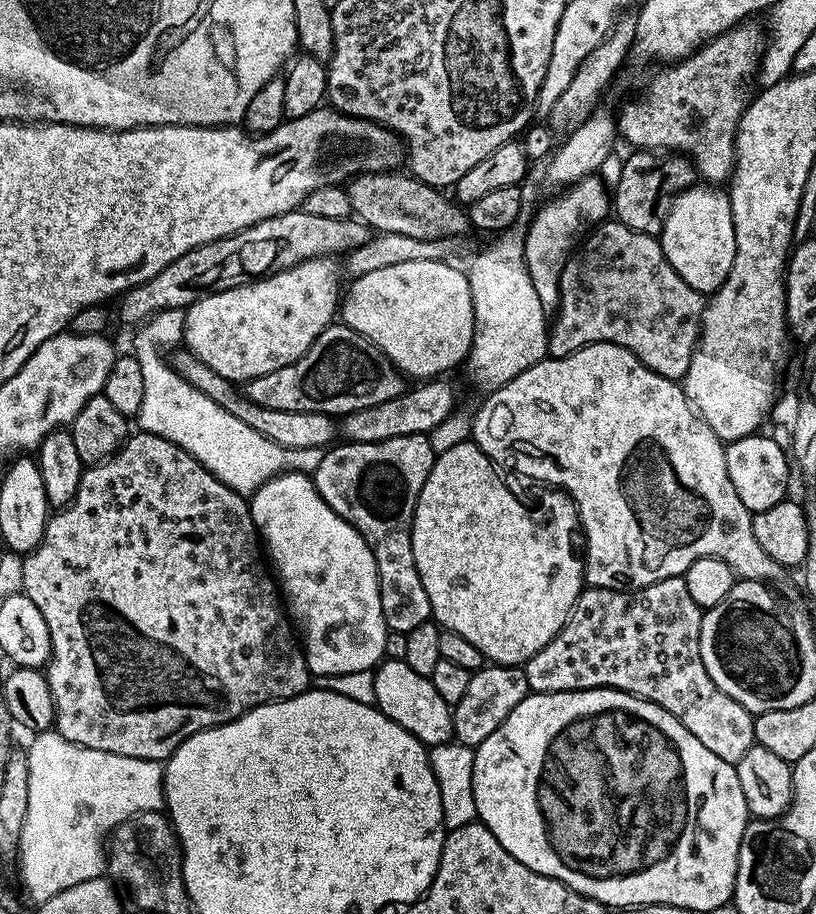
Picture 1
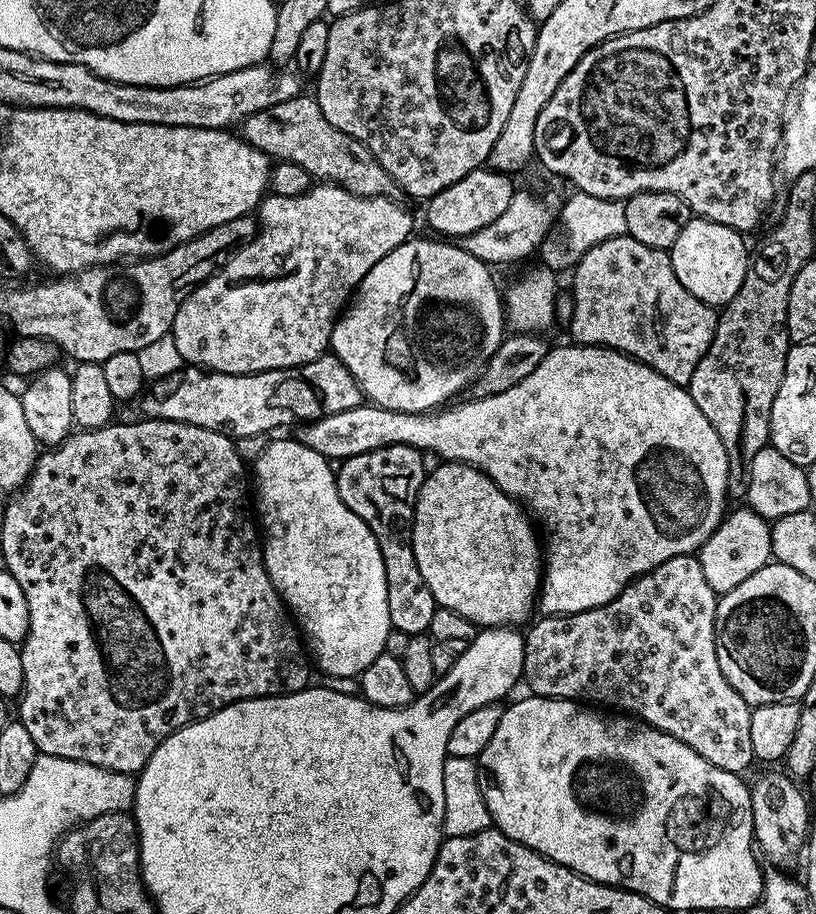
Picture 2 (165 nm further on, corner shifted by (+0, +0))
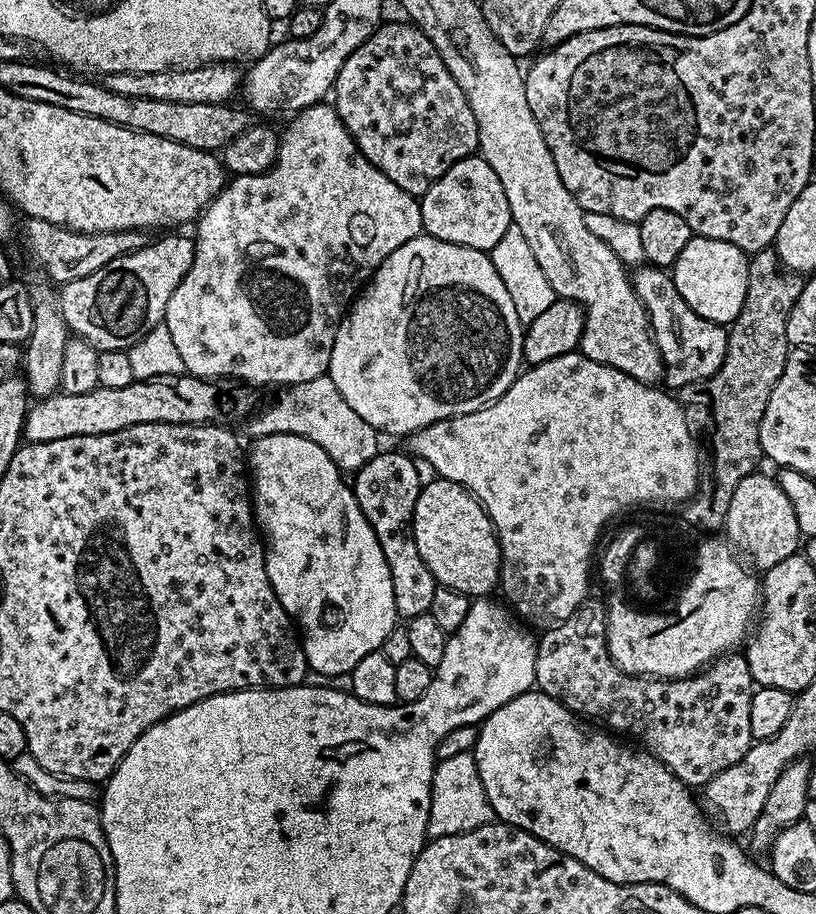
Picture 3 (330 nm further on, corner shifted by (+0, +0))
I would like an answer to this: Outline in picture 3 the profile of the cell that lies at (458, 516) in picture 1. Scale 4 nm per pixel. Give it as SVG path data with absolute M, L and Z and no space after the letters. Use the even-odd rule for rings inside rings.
M437 478L421 487L412 515L412 537L418 546L418 554L422 554L422 562L430 574L434 574L439 587L458 590L470 598L484 598L491 593L488 592L491 588L495 589L499 585L502 557L496 532L484 507L461 484Z

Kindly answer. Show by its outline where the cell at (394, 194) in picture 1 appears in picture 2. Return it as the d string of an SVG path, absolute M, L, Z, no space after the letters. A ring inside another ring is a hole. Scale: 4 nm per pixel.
M301 94L286 102L266 106L266 110L258 110L254 114L250 114L242 122L242 135L250 146L262 150L267 156L275 158L277 161L285 160L294 162L294 166L302 166L302 170L306 170L317 181L337 184L340 188L350 190L359 196L392 198L397 195L396 184L390 178L390 174L386 174L386 170L382 170L382 166L376 161L374 154L370 154L370 150L366 150L366 146L362 142L358 142L350 134L342 134L342 130L338 130L338 126L330 126L330 122L326 122L326 114L322 114L322 106L318 106L315 95Z

